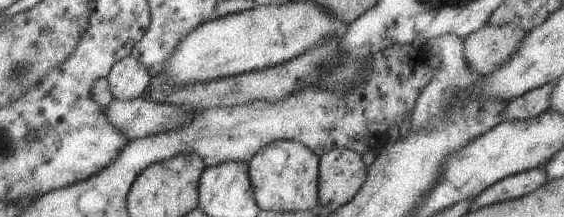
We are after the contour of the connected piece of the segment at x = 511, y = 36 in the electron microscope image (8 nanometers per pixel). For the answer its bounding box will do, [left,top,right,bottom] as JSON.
[463,24,525,75]

